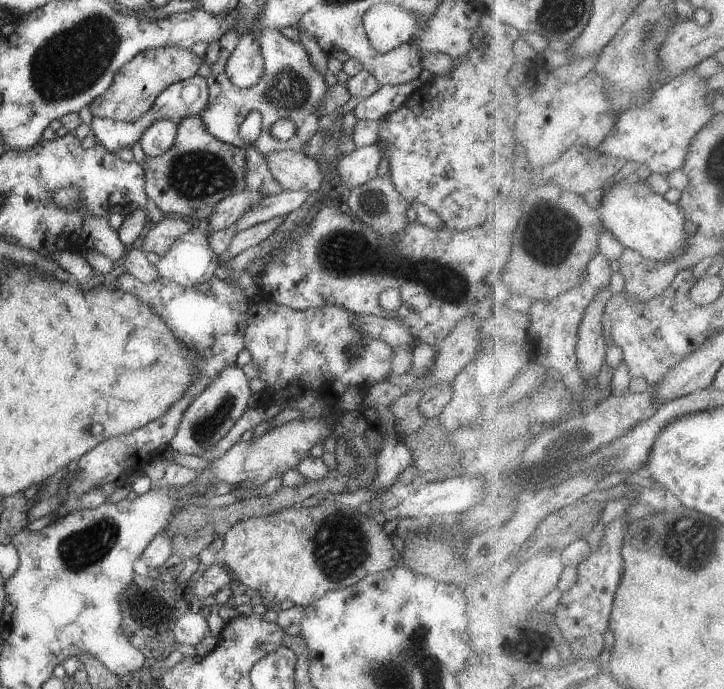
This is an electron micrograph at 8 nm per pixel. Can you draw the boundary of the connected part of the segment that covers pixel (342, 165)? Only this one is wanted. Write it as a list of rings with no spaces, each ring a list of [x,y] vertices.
[[[374,145],[356,147],[349,154],[336,161],[336,170],[344,188],[359,187],[377,176],[378,164],[383,157],[379,148]]]

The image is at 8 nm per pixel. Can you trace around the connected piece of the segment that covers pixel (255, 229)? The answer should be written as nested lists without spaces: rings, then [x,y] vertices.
[[[275,216],[270,220],[255,224],[243,231],[235,232],[234,238],[225,254],[228,258],[234,258],[244,252],[250,246],[256,246],[266,240],[284,222],[286,216]]]

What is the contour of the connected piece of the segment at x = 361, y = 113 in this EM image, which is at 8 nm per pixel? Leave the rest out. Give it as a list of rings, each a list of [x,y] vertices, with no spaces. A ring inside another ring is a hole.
[[[416,79],[403,85],[382,85],[368,98],[361,99],[353,108],[357,120],[379,121],[383,116],[400,108],[409,96],[417,88],[423,85],[420,79]]]

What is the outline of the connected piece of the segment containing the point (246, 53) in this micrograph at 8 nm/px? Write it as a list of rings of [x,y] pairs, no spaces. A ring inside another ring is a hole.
[[[244,33],[224,68],[226,79],[238,88],[250,88],[263,77],[261,42],[254,33]]]

